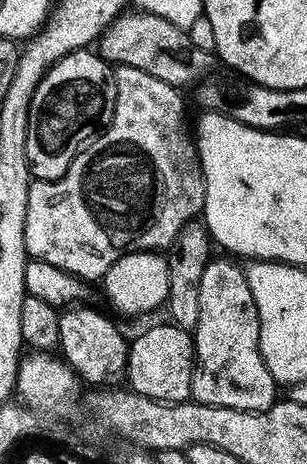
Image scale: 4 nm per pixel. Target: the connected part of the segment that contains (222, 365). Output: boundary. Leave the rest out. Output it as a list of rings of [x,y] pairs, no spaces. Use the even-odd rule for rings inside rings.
[[[210,259],[200,280],[199,321],[196,329],[192,330],[195,354],[192,400],[215,407],[231,407],[244,413],[264,413],[275,404],[279,389],[263,363],[259,347],[259,311],[245,278],[245,269],[237,266],[236,260],[225,260],[229,261]]]

